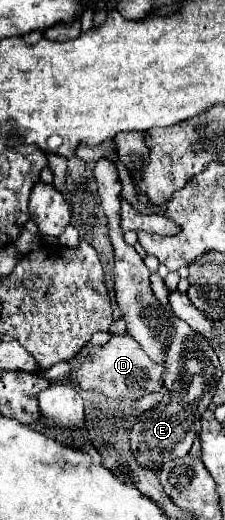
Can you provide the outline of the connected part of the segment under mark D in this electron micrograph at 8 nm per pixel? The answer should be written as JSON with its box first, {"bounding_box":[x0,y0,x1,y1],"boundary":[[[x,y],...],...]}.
{"bounding_box":[68,332,164,400],"boundary":[[[126,332],[122,336],[112,336],[104,346],[86,346],[68,362],[72,368],[68,378],[76,382],[84,390],[102,392],[108,398],[124,398],[124,400],[138,400],[150,392],[158,392],[162,388],[162,372],[164,364],[152,362],[138,342]]]}

